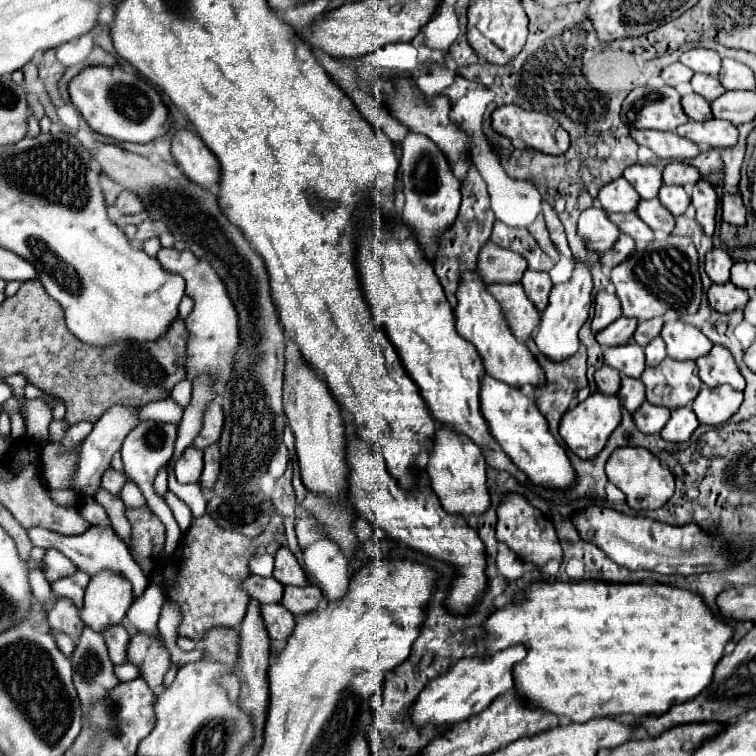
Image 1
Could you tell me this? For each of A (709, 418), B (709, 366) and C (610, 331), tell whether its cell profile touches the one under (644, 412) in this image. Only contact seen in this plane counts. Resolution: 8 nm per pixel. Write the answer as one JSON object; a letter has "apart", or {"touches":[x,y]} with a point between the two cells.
{"A":"apart","B":"apart","C":"apart"}

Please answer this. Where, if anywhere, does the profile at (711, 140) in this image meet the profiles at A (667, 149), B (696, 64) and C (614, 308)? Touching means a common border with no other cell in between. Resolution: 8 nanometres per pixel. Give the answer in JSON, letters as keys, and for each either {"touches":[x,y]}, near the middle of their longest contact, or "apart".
{"A":{"touches":[686,138]},"B":"apart","C":"apart"}

